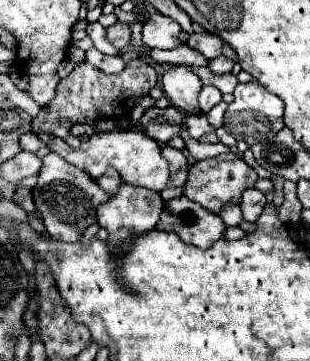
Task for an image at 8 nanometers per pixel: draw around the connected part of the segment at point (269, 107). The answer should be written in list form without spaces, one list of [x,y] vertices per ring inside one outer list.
[[[258,81],[250,83],[238,83],[234,91],[234,101],[228,105],[224,113],[224,129],[236,139],[236,141],[246,141],[248,145],[270,141],[274,133],[278,133],[284,127],[282,121],[284,113],[284,101],[272,93],[268,93]]]

